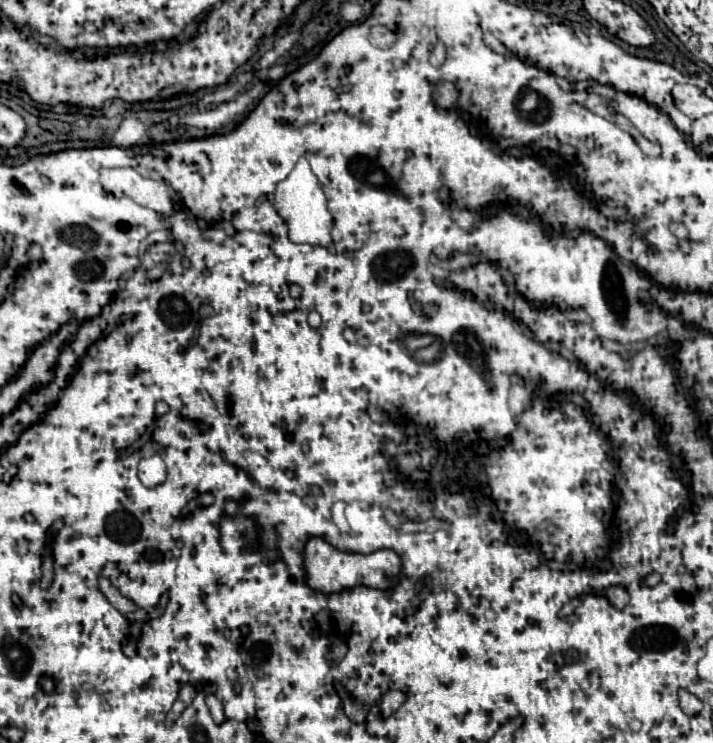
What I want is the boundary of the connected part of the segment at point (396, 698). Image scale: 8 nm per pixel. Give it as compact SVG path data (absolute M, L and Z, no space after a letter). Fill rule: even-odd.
M390 689L384 694L381 700L379 706L380 713L383 717L389 717L397 711L397 707L401 707L403 703L405 703L405 693L399 691L399 689Z

